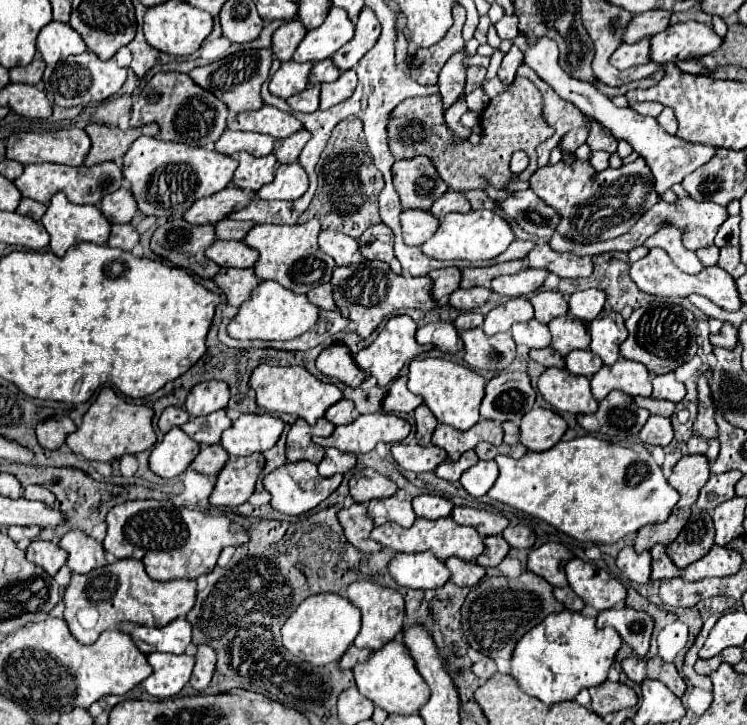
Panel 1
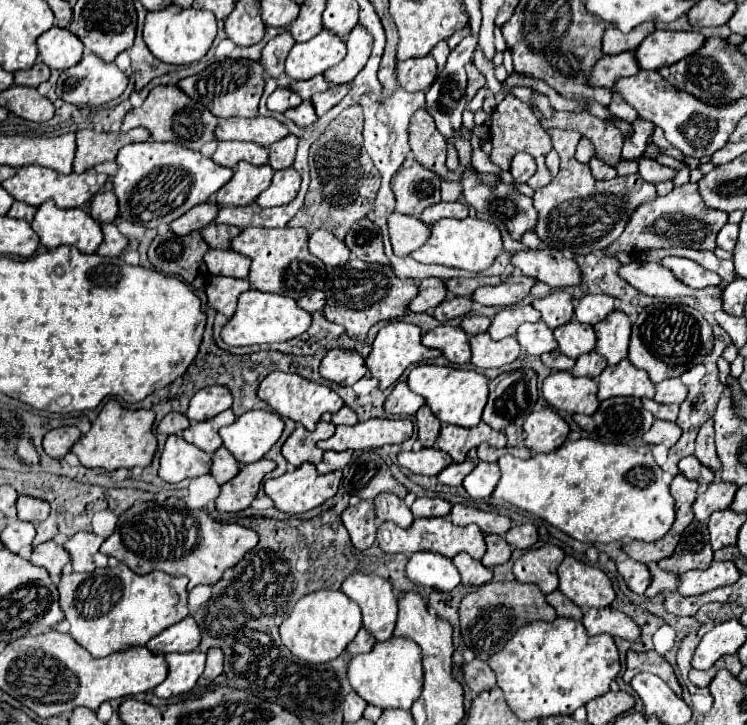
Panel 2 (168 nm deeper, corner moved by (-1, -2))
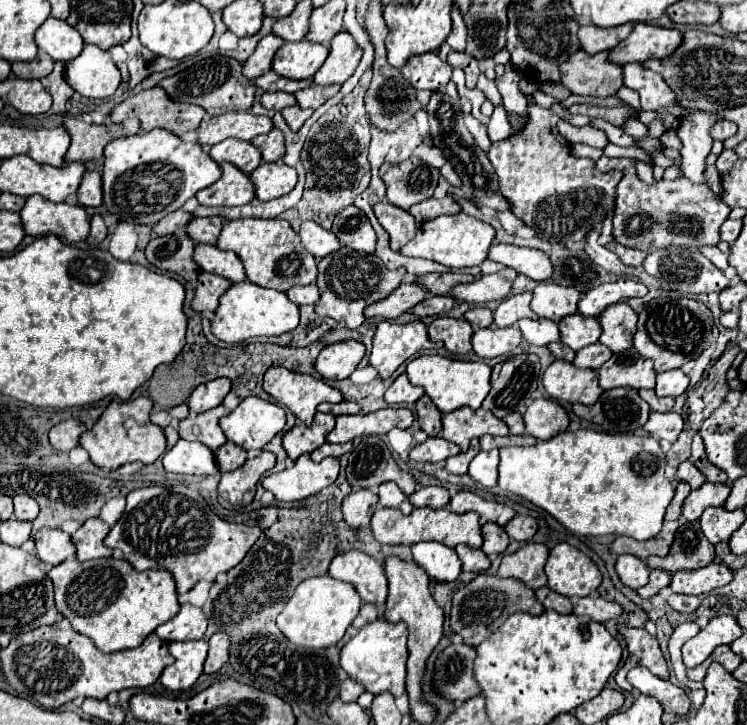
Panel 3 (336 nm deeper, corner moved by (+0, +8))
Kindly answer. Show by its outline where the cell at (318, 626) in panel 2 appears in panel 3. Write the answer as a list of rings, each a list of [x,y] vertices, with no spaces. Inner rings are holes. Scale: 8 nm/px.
[[[329,575],[311,577],[301,581],[301,585],[297,585],[293,597],[287,601],[285,609],[277,617],[277,627],[297,647],[327,649],[343,639],[347,627],[353,623],[359,609],[361,597],[353,589],[353,585],[333,579]]]

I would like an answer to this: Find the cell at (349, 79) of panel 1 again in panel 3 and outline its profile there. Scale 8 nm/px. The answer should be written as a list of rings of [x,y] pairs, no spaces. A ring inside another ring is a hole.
[[[311,85],[311,87],[307,87],[307,89],[299,89],[299,91],[295,93],[295,99],[297,99],[297,103],[299,103],[303,109],[307,109],[307,107],[319,109],[319,107],[321,107],[329,97],[333,97],[339,89],[341,89],[341,85],[329,85],[329,87]]]

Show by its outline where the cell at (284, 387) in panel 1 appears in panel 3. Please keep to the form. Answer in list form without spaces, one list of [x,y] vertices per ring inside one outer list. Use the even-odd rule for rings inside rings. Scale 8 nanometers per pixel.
[[[285,367],[267,369],[263,389],[281,405],[285,405],[299,421],[311,425],[319,403],[341,403],[343,395],[321,379],[299,375]]]

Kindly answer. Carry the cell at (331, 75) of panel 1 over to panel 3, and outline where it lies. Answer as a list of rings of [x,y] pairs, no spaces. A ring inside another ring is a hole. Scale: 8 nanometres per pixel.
[[[275,71],[265,73],[263,77],[255,79],[257,87],[263,87],[263,91],[287,91],[295,93],[299,87],[309,87],[311,79],[299,79],[299,81],[287,81],[287,77],[279,77]]]

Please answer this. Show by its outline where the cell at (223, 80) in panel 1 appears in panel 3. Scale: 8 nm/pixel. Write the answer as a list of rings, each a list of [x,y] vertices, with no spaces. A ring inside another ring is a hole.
[[[225,55],[207,57],[171,77],[165,77],[159,85],[169,93],[171,99],[201,105],[211,115],[221,115],[227,111],[249,111],[257,91],[255,83],[243,77],[243,63]]]

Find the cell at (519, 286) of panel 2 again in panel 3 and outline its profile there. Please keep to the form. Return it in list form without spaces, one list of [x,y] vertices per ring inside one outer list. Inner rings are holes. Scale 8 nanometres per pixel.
[[[503,269],[493,275],[483,275],[473,283],[457,285],[451,289],[451,297],[463,299],[467,303],[487,303],[495,299],[503,299],[509,295],[517,273],[515,269]]]

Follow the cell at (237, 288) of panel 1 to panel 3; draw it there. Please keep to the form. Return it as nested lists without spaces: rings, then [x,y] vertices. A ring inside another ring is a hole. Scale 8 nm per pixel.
[[[199,273],[193,309],[199,313],[215,311],[219,307],[219,297],[233,285],[233,281],[227,281],[225,277],[217,277],[215,273]]]

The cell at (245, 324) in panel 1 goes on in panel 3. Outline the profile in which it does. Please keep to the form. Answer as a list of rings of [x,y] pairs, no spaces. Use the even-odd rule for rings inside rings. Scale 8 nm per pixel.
[[[251,281],[233,283],[219,299],[219,309],[215,311],[211,331],[217,339],[225,343],[239,343],[257,335],[283,335],[299,325],[299,305],[289,301],[289,297],[275,289],[259,287]]]

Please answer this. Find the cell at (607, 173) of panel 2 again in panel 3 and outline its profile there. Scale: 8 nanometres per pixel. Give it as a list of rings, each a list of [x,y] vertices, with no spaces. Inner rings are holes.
[[[603,155],[597,161],[597,169],[625,169],[625,177],[616,189],[615,198],[613,237],[617,243],[649,253],[671,245],[695,249],[719,243],[719,227],[729,217],[731,209],[707,185],[695,185],[683,175],[673,181],[661,179],[647,185],[637,177],[633,159],[609,159]]]

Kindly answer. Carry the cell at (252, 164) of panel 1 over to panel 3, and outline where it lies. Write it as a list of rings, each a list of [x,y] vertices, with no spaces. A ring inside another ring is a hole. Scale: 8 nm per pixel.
[[[223,163],[221,169],[223,169],[223,175],[219,177],[219,181],[215,181],[215,185],[209,185],[207,189],[201,189],[195,195],[199,203],[209,207],[247,205],[255,197],[255,187],[251,177],[241,169],[235,169],[235,165],[231,163]]]

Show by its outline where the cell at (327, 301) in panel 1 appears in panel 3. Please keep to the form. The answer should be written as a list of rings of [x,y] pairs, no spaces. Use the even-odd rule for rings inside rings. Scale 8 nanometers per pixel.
[[[315,283],[299,285],[299,287],[291,287],[287,291],[287,297],[297,305],[315,305],[319,301],[319,289]]]

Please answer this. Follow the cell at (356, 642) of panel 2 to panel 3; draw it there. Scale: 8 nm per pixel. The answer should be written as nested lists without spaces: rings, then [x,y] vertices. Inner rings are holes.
[[[363,605],[361,611],[359,611],[359,615],[353,621],[353,627],[355,629],[361,629],[363,625],[373,623],[373,621],[377,621],[377,607],[375,605]]]

